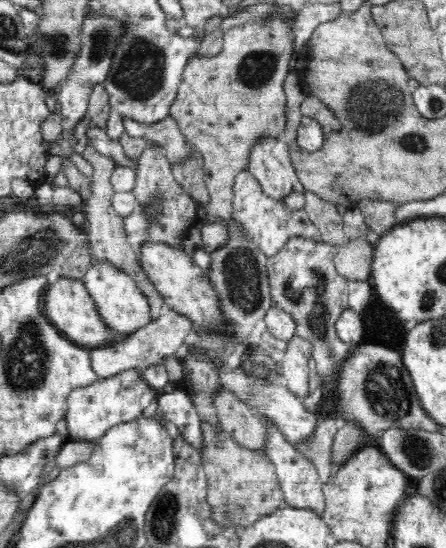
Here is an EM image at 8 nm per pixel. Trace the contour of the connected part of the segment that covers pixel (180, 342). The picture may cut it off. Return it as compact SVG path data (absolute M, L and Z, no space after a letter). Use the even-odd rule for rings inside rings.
M165 307L160 312L160 318L151 320L144 328L124 338L123 342L112 347L90 348L92 369L98 373L98 378L108 378L126 370L145 369L152 364L160 364L162 358L181 353L186 340L191 338L193 328L190 319Z

